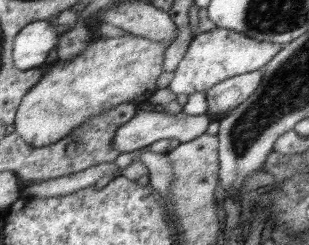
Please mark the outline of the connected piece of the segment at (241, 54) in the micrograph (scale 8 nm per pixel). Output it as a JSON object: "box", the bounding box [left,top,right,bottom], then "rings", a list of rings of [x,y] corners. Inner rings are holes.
{"box":[169,27,283,97],"rings":[[[211,27],[209,31],[201,33],[197,31],[179,61],[177,69],[173,71],[173,79],[169,83],[169,89],[179,97],[179,95],[193,95],[193,93],[205,93],[217,83],[223,83],[225,79],[231,79],[235,75],[243,73],[253,73],[257,69],[263,69],[271,59],[281,51],[283,45],[277,43],[265,43],[251,39],[247,35],[241,35],[231,29],[221,29],[221,27]]]}

